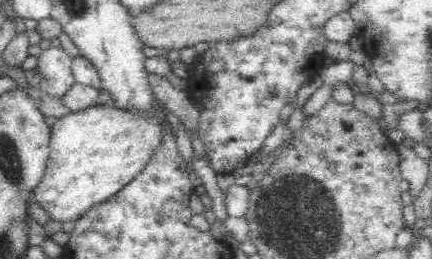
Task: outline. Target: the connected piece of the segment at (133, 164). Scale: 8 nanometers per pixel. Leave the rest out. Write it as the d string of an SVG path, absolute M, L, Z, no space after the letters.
M112 105L71 112L50 127L46 171L32 191L51 221L77 221L91 207L105 203L147 165L160 139L160 127L150 115L131 115Z

